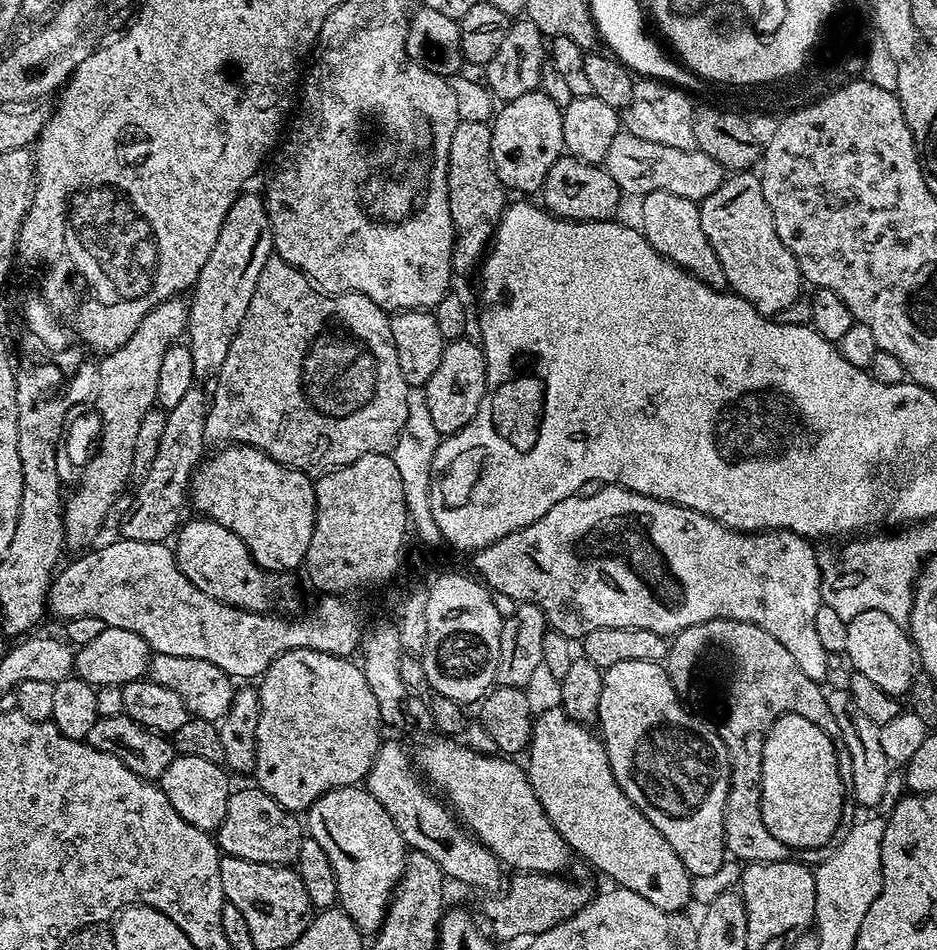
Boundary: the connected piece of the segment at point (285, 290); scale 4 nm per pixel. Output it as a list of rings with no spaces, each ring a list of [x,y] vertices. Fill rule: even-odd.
[[[273,254],[269,256],[266,266],[262,266],[262,274],[258,274],[258,286],[254,286],[254,298],[250,298],[250,310],[246,310],[246,318],[238,326],[238,334],[234,334],[234,342],[230,342],[230,351],[226,354],[226,362],[222,362],[222,370],[214,377],[216,389],[210,392],[208,413],[204,419],[205,441],[216,443],[216,446],[229,444],[248,444],[274,458],[287,468],[296,468],[300,472],[320,474],[325,470],[349,464],[362,454],[388,454],[398,442],[402,434],[402,426],[406,426],[408,417],[408,401],[410,389],[406,378],[402,378],[402,370],[398,370],[398,350],[394,346],[394,338],[390,334],[389,313],[380,308],[366,294],[342,292],[325,294],[317,290],[308,277],[302,275],[294,266]]]

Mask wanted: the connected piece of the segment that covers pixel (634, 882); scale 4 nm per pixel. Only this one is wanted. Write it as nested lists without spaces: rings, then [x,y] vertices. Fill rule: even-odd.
[[[559,706],[548,708],[541,716],[539,713],[535,717],[532,740],[526,749],[527,756],[528,781],[530,786],[534,786],[538,802],[542,802],[542,810],[546,810],[546,818],[550,818],[554,830],[558,830],[565,844],[579,859],[581,856],[586,863],[605,872],[613,885],[634,890],[634,894],[642,894],[642,898],[646,898],[646,902],[654,902],[658,910],[685,911],[684,907],[692,900],[692,873],[686,870],[682,858],[674,854],[674,846],[670,846],[670,842],[658,834],[658,826],[654,826],[654,822],[650,822],[650,818],[646,818],[646,814],[642,814],[642,810],[638,810],[638,806],[626,798],[622,786],[618,786],[610,770],[603,739],[589,725],[570,718]]]

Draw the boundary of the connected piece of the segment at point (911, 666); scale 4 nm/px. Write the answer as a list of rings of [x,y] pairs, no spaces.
[[[866,610],[866,614],[858,614],[858,618],[848,621],[843,655],[855,671],[866,674],[874,686],[897,698],[907,697],[908,688],[918,672],[911,635],[901,621],[890,618],[890,614],[882,614],[882,610]]]

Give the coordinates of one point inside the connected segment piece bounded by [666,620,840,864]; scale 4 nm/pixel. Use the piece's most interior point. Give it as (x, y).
(751, 679)

